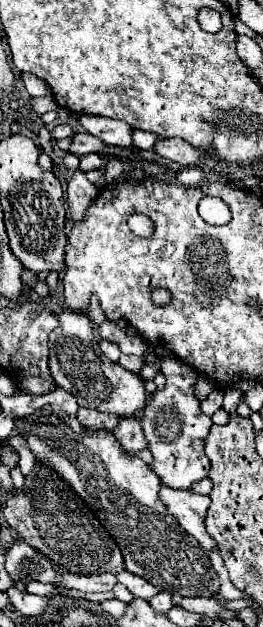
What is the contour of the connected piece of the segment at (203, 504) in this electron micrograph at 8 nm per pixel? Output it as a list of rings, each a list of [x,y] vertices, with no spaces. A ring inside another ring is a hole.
[[[160,487],[160,499],[166,505],[168,513],[176,517],[180,527],[196,537],[206,555],[216,549],[216,541],[206,533],[204,519],[210,505],[208,495],[196,495],[192,491],[174,491],[170,487]]]

